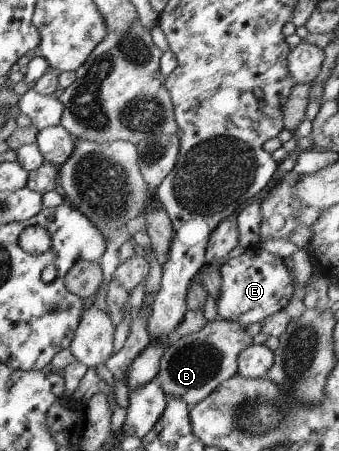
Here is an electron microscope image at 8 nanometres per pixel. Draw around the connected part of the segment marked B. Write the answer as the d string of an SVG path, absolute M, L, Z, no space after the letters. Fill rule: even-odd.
M216 315L212 321L206 321L200 331L177 338L160 356L154 381L166 396L181 399L190 409L222 381L237 373L238 354L252 344L252 336L243 327Z

